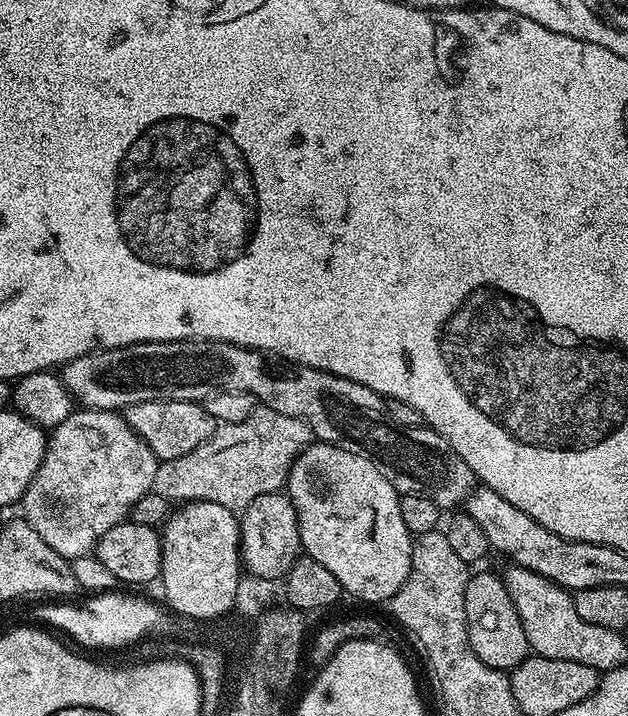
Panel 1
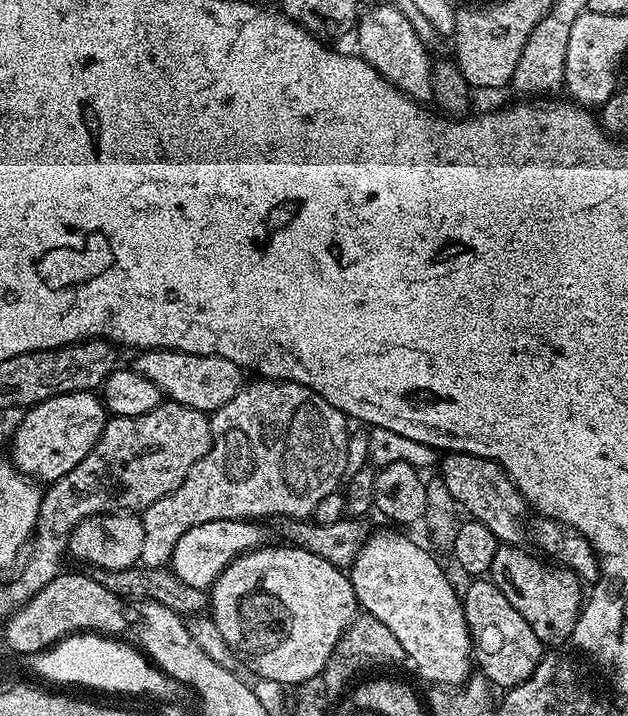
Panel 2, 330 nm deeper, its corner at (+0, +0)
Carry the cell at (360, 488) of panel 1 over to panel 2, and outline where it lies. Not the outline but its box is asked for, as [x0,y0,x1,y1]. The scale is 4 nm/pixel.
[350,531,474,685]

